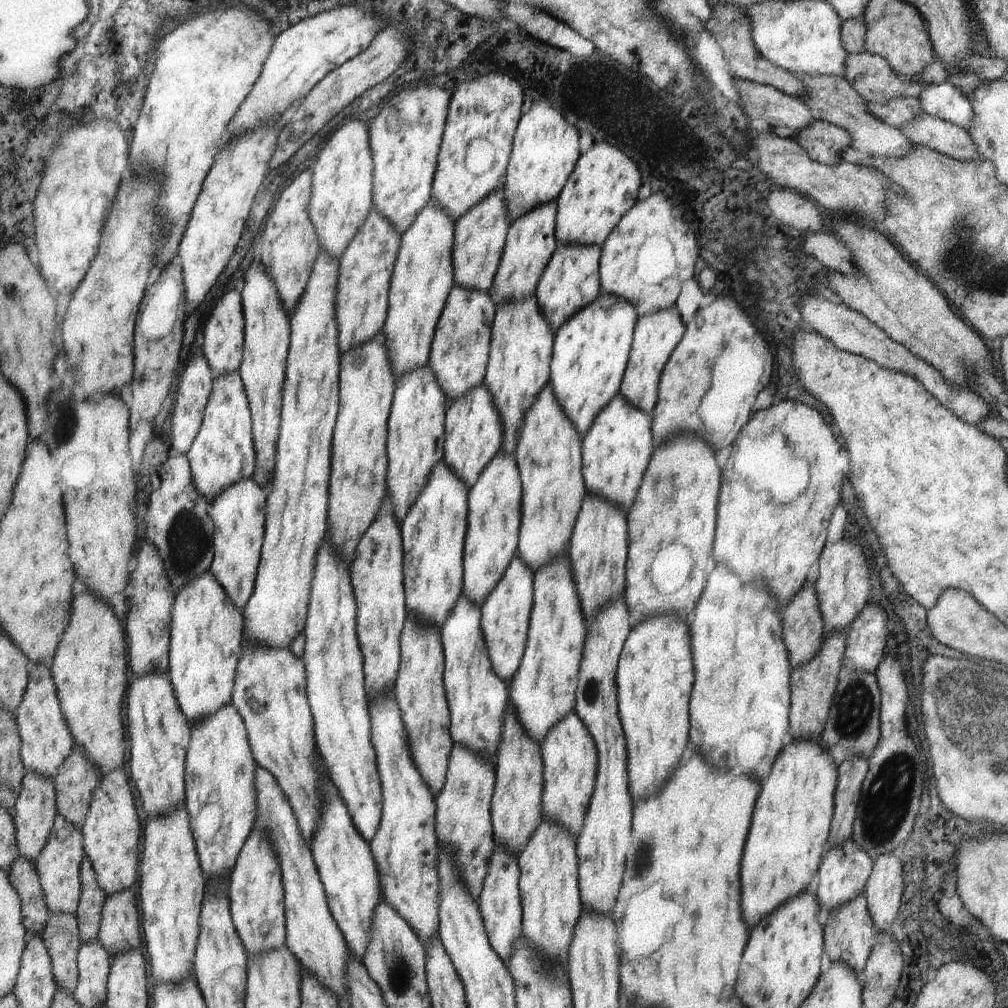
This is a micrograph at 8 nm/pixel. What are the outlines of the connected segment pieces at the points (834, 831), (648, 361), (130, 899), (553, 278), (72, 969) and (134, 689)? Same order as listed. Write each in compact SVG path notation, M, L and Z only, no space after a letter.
M863 757L848 758L836 768L833 814L826 838L830 847L839 847L851 836L860 786L867 769L867 759Z
M675 307L658 310L639 318L634 332L634 344L630 352L626 373L622 382L620 394L639 410L651 415L658 404L662 372L670 361L674 350L678 348L687 332L687 324Z
M133 888L108 897L98 940L113 956L143 946L137 896L133 894Z
M559 245L536 290L538 306L556 332L579 311L593 304L602 292L602 248L593 245Z
M51 912L41 937L50 952L58 988L74 993L80 977L78 952L82 945L77 916Z
M150 673L133 678L127 693L130 748L128 771L139 787L140 801L147 819L171 813L186 802L186 762L192 726L187 720L167 673Z

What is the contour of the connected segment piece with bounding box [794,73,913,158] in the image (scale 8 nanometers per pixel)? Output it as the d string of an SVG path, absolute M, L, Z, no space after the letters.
M794 74L802 83L802 97L800 101L810 110L811 118L815 121L830 122L844 130L850 138L850 144L859 152L870 154L872 157L879 155L897 158L903 156L911 144L899 129L882 123L878 118L870 115L864 107L865 102L856 90L843 78L827 75L809 76L808 74Z

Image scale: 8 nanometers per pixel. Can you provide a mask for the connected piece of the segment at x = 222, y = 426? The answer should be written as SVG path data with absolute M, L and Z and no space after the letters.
M240 371L214 379L214 390L204 414L202 428L186 455L193 468L194 485L210 504L233 483L252 478L258 454L254 445L250 400Z

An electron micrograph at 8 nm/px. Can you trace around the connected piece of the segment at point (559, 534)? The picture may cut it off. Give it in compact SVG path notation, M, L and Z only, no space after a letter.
M549 384L526 414L514 458L522 478L522 529L518 554L536 574L545 565L569 554L579 513L588 493L583 470L583 438L562 409Z

